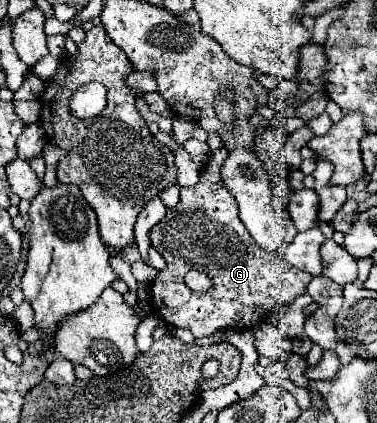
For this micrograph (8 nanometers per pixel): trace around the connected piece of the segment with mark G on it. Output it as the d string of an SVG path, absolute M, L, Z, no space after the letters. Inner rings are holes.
M224 147L210 153L210 161L200 173L200 181L194 187L182 187L180 203L174 209L168 209L166 219L152 229L152 247L162 253L168 263L154 279L150 299L152 311L172 327L192 329L196 339L210 337L228 327L250 329L266 319L270 309L304 295L312 281L310 273L288 265L282 251L268 253L252 241L252 235L238 217L234 197L224 189L220 179L220 165L226 157L228 151ZM190 269L204 271L212 277L214 289L210 291L210 297L192 293L184 285L184 275Z

